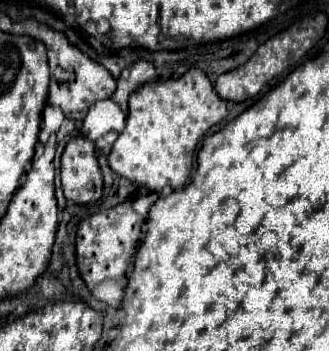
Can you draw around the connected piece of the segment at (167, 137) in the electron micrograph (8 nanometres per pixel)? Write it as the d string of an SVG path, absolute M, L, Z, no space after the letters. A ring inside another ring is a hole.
M188 70L182 78L178 80L166 80L162 84L144 84L140 86L128 102L128 118L126 118L126 128L118 136L118 140L112 146L112 152L108 156L110 168L130 180L136 186L144 186L150 192L168 192L168 190L180 190L186 186L190 180L192 172L192 160L194 160L194 150L200 138L216 124L220 124L226 118L226 100L216 96L214 86L210 84L208 76L202 70Z

